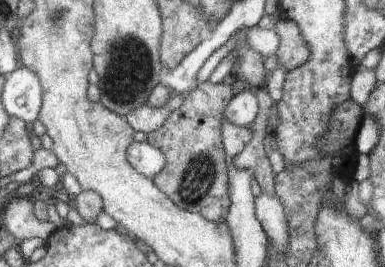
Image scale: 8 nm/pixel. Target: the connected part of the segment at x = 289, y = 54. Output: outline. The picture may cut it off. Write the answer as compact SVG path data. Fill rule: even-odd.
M282 16L275 30L280 37L280 47L275 54L276 59L286 71L290 72L310 59L310 49L296 21L287 20Z

